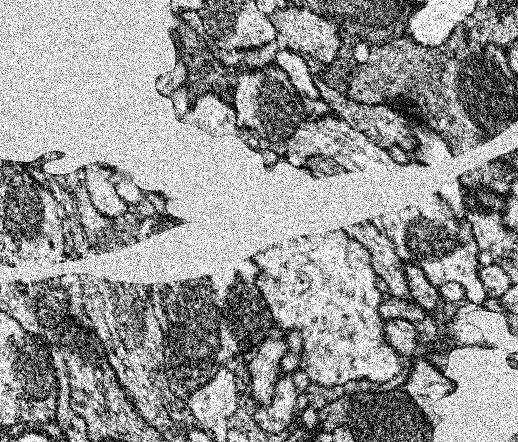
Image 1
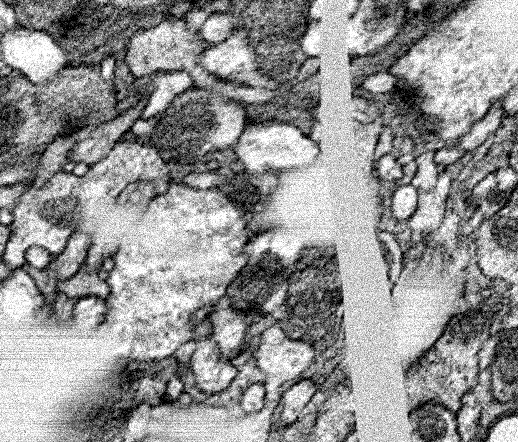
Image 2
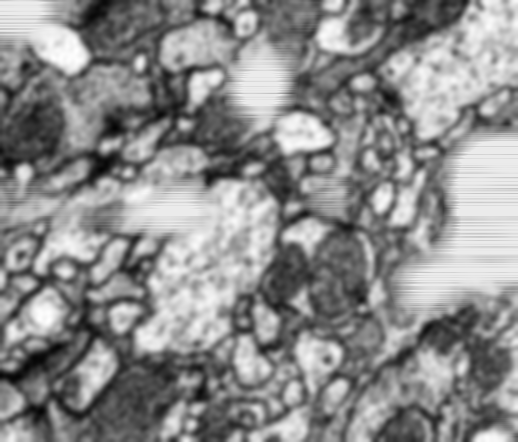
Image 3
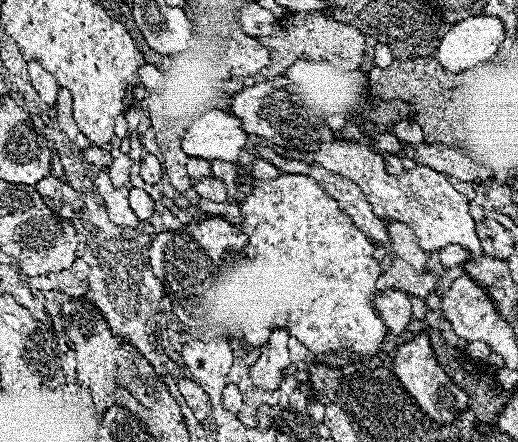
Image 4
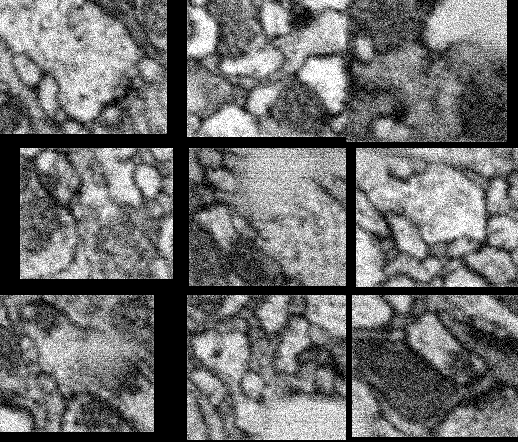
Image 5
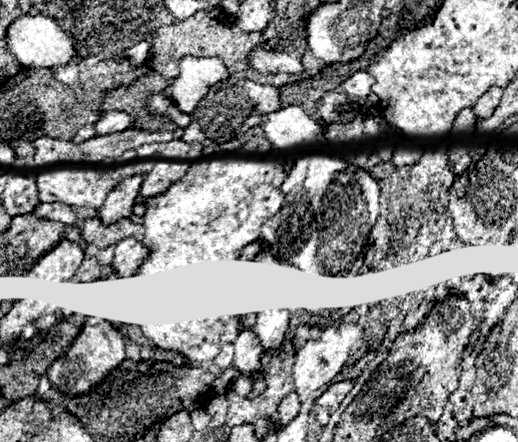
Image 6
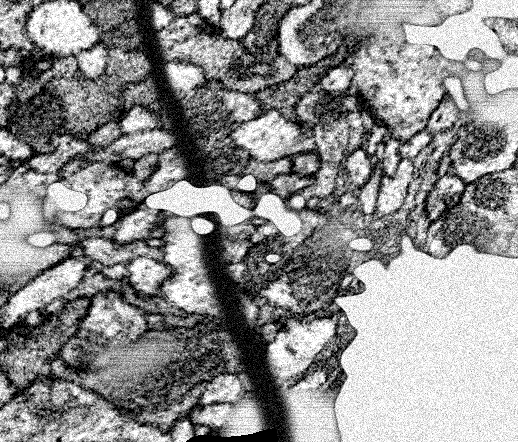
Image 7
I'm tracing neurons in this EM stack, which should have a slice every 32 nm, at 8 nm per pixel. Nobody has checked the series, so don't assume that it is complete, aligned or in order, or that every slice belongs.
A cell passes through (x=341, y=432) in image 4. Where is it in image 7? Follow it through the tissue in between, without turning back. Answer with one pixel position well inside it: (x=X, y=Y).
(x=225, y=390)

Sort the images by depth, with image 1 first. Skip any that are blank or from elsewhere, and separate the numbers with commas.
1, 2, 3, 4, 5, 6, 7

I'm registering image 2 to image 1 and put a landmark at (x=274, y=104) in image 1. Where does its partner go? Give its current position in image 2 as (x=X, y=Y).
(x=187, y=129)

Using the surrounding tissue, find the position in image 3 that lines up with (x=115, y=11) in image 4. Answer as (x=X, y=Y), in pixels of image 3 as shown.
(x=413, y=33)

